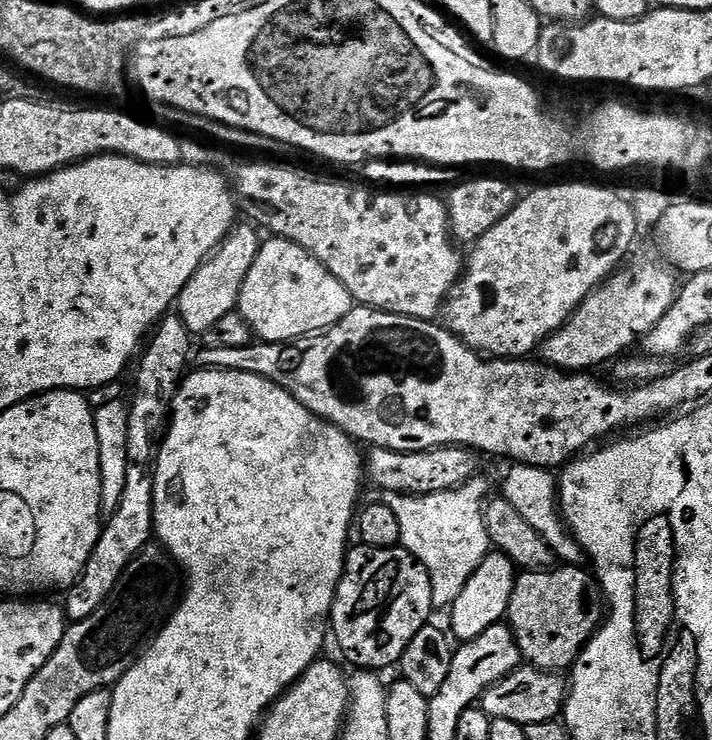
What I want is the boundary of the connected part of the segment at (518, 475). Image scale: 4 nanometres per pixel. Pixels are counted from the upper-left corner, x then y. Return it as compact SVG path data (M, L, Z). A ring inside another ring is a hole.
M513 463L512 468L504 476L504 492L503 499L510 502L510 506L514 506L514 510L518 510L518 514L522 514L522 518L526 518L526 522L530 522L530 526L537 532L542 540L546 542L546 546L550 546L553 557L557 561L563 562L568 566L580 566L585 563L586 557L584 551L581 550L580 544L573 538L569 532L567 524L564 523L558 511L558 480L555 475L547 468L539 468L538 466L530 466L529 464Z

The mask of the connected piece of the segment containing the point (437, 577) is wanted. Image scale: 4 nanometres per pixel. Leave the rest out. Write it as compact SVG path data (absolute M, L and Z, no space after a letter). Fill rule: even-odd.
M477 474L459 488L430 495L406 496L376 488L368 496L371 503L389 506L397 515L401 547L428 571L433 609L451 607L470 575L491 551L484 518L484 505L491 495L490 484L482 476Z

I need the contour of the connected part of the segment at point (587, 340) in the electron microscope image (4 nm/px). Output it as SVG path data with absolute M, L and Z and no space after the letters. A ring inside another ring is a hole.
M660 258L658 260L640 260L633 266L632 272L624 271L620 270L609 276L595 292L591 292L578 305L567 324L563 324L558 331L553 332L547 340L541 343L538 352L539 355L544 355L541 356L543 363L573 374L592 370L595 364L606 363L605 365L607 365L609 362L615 361L621 354L627 353L631 349L628 347L635 340L637 343L644 337L659 322L662 314L666 314L666 310L670 310L678 291L678 280L676 284L678 272L671 264Z

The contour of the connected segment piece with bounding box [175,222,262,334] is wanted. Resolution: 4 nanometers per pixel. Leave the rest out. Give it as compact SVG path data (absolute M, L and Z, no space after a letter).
M237 223L230 229L219 248L200 265L200 269L193 274L190 282L182 286L175 307L182 322L186 322L192 333L203 334L224 315L237 311L242 282L246 282L246 274L250 274L250 266L254 266L254 258L262 243L262 236L259 234L261 235L251 223Z

